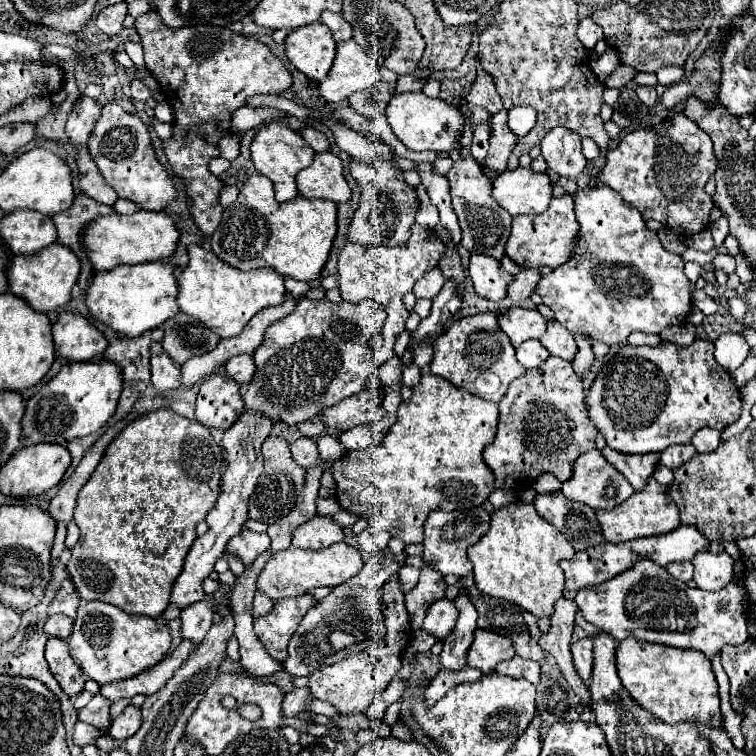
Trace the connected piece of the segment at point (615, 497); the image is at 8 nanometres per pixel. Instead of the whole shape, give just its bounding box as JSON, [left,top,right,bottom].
[561,450,635,510]

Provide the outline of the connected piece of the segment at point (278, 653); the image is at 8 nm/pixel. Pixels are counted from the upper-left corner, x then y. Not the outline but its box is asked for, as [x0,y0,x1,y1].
[253,596,317,662]

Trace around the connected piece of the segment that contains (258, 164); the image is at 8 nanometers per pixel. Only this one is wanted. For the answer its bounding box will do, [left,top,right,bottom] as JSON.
[251,122,315,202]

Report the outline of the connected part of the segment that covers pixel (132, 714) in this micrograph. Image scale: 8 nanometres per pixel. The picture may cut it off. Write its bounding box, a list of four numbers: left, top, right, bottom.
[109,706,141,740]

